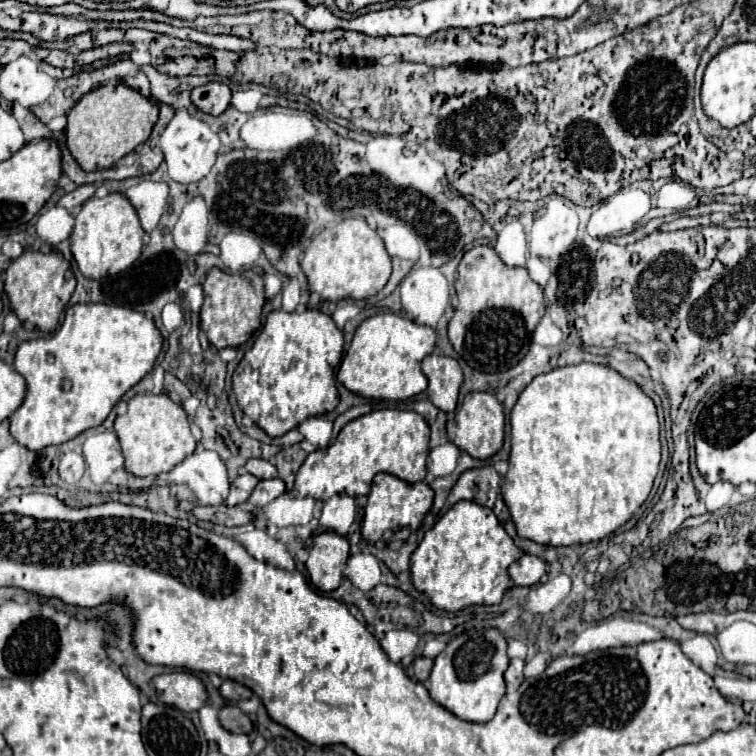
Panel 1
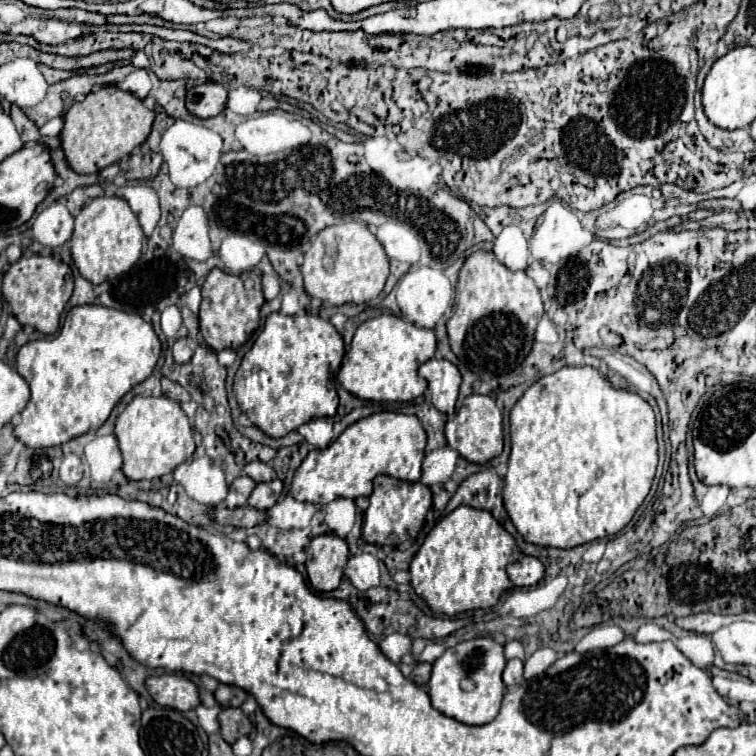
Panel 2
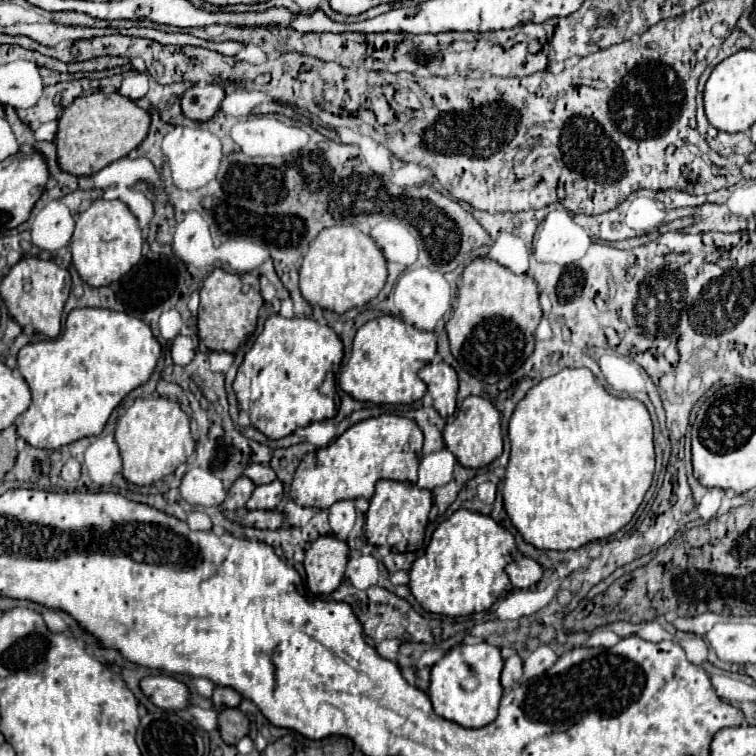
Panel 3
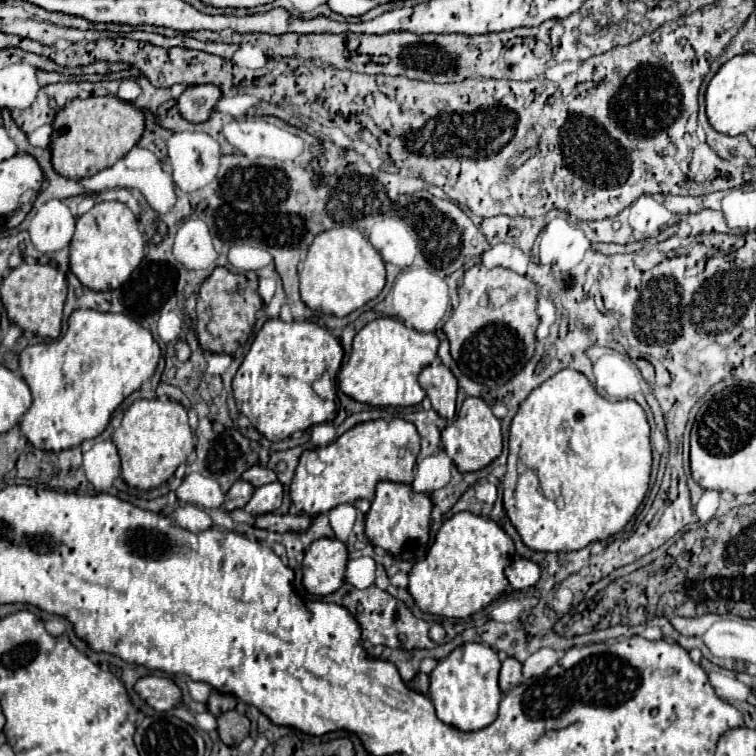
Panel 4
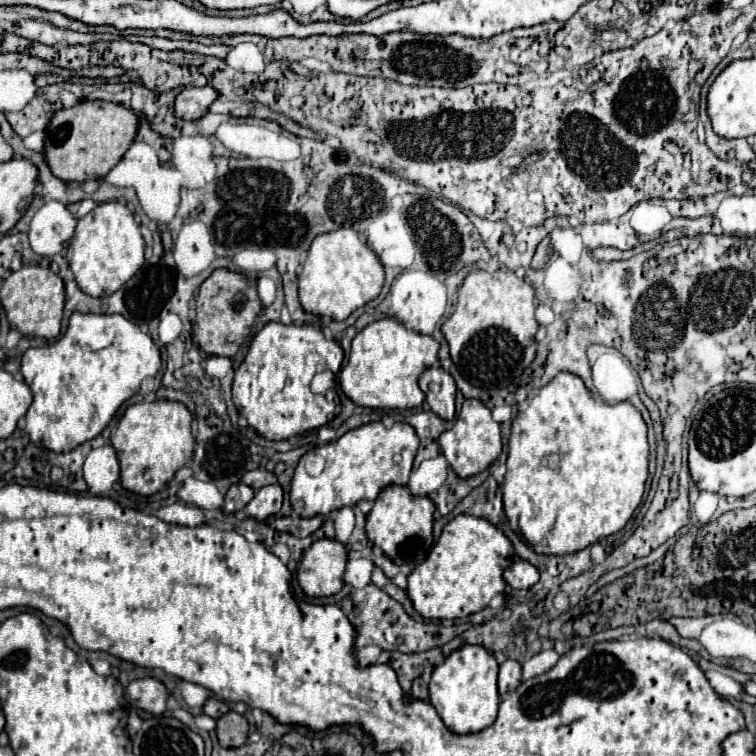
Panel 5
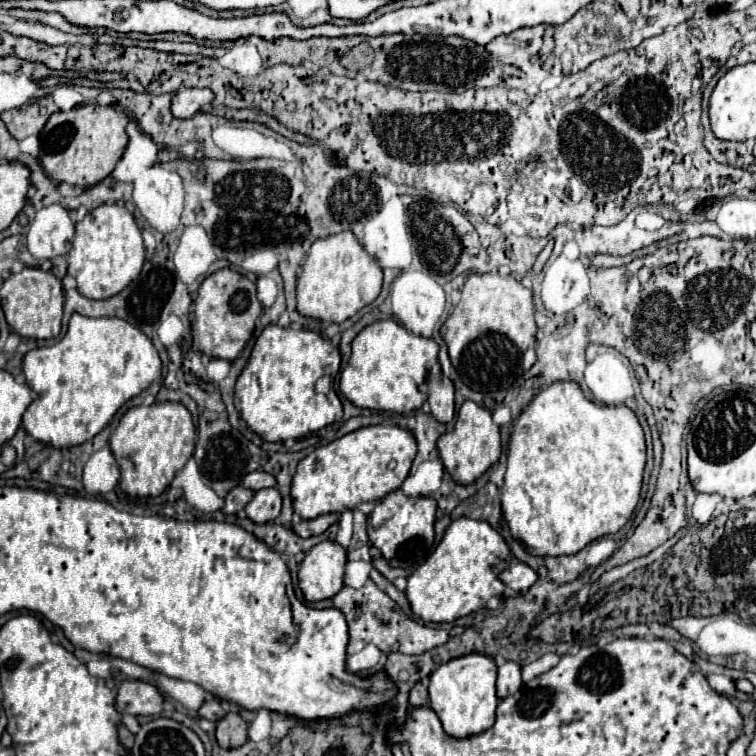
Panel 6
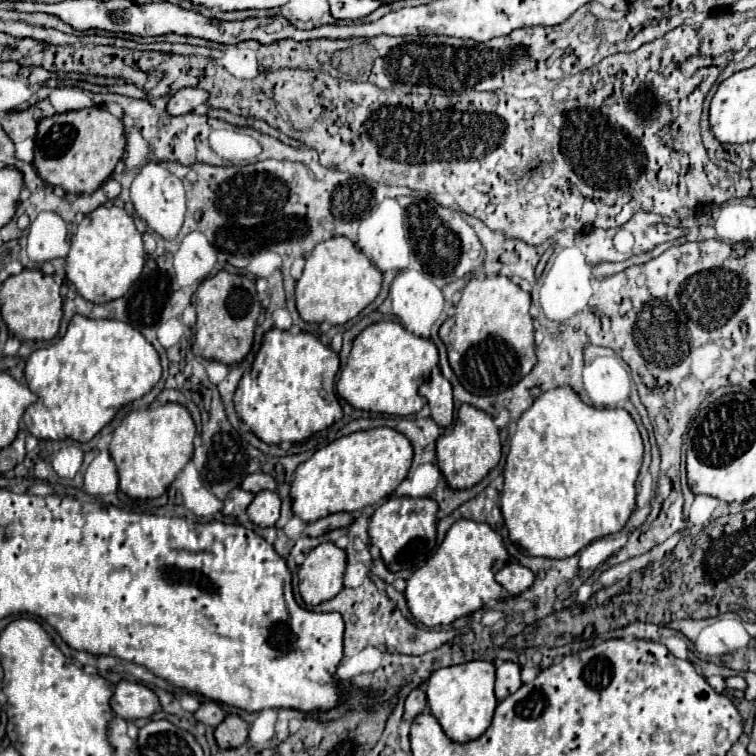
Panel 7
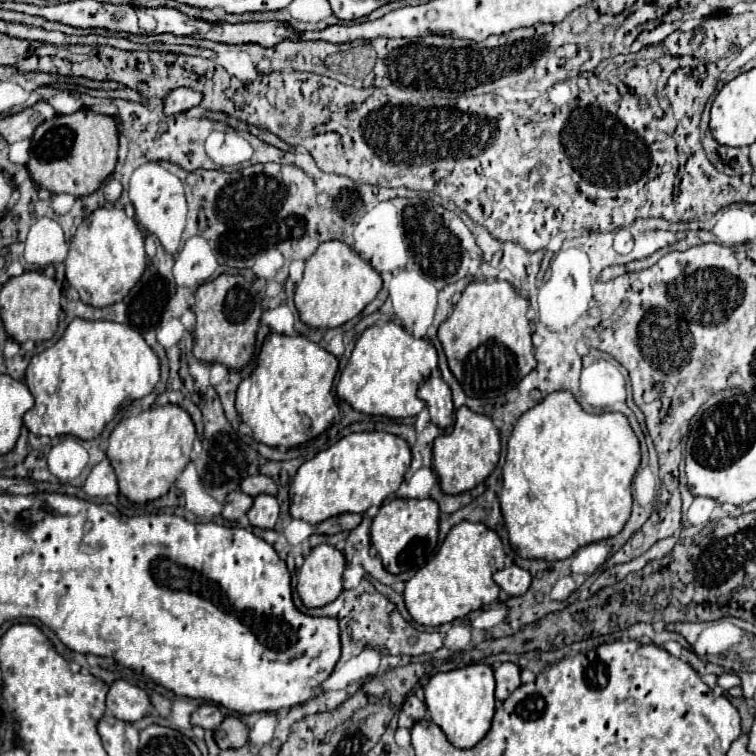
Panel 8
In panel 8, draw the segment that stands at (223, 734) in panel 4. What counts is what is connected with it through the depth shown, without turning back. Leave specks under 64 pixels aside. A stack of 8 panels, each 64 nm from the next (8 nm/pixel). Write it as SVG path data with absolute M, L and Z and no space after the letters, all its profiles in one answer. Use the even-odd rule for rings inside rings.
M226 716L214 730L214 740L222 750L242 748L248 742L248 726L236 716Z

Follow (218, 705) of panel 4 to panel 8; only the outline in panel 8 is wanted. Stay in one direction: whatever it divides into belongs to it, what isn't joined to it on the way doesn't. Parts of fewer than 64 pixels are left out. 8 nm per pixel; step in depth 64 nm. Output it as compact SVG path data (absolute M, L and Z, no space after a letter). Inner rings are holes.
M200 704L190 716L190 724L192 726L202 726L204 730L206 728L210 728L210 730L218 728L222 720L224 720L224 714L214 704Z

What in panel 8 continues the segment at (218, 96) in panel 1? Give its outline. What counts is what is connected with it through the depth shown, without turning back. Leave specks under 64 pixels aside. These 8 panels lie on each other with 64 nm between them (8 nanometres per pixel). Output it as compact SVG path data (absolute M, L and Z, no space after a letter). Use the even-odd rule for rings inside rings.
M176 88L164 98L164 114L180 114L192 106L198 106L202 94L192 88Z

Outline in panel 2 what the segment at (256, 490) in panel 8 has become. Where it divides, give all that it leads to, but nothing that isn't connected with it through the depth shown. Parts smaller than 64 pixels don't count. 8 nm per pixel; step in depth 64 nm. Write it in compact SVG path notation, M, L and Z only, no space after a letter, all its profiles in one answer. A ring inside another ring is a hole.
M252 462L244 466L244 474L250 476L254 482L270 482L276 478L276 472L270 464L266 462Z

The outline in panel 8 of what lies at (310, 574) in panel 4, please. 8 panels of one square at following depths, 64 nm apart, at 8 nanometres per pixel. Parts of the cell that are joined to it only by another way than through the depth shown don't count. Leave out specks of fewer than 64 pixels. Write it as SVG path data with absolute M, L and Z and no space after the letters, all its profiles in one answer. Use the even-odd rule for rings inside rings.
M318 544L298 570L296 592L306 608L322 608L340 596L344 554L330 544Z

